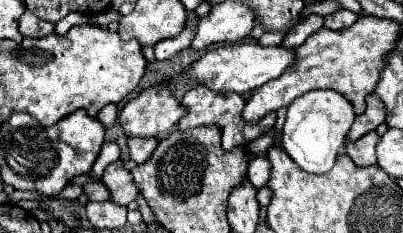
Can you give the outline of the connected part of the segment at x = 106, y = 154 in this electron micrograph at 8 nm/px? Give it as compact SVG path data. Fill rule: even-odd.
M115 141L105 143L103 149L101 149L101 153L99 153L99 157L97 157L97 161L95 161L95 165L93 165L93 169L91 169L91 175L101 177L103 169L105 169L109 163L119 161L119 155L121 155L121 149L119 149L119 145L117 145Z

